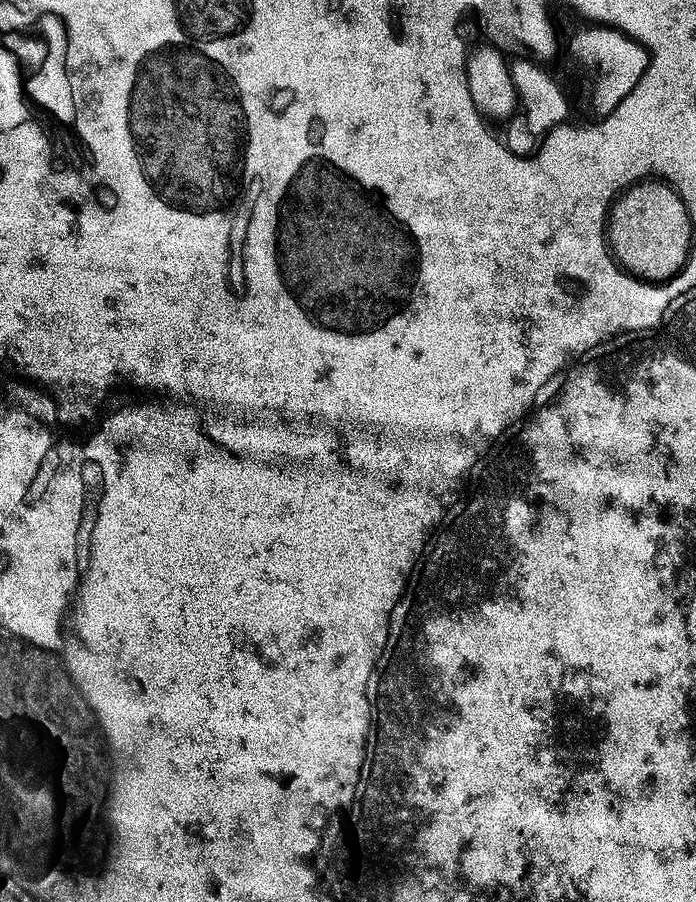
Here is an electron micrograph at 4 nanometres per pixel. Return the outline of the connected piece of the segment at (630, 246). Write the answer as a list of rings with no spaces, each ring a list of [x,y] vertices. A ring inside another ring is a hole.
[[[649,178],[639,180],[622,193],[622,204],[628,209],[625,212],[613,210],[608,214],[607,249],[611,260],[624,271],[631,273],[634,282],[642,282],[643,287],[660,290],[668,284],[674,270],[678,267],[678,252],[675,206],[676,197],[671,194],[667,181]]]

